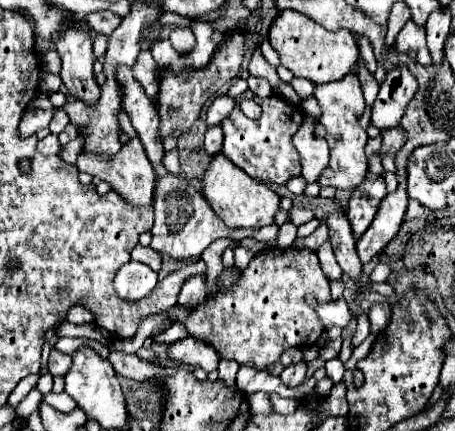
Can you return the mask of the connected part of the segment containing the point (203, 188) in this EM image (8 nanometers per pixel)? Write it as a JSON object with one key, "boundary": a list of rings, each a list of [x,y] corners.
{"boundary":[[[216,153],[210,159],[210,163],[200,179],[200,193],[204,195],[208,207],[212,207],[212,211],[232,229],[270,225],[274,221],[274,215],[280,205],[278,195],[270,187],[266,187],[266,183],[244,173],[240,167],[236,167],[232,161],[228,161],[222,153]]]}

